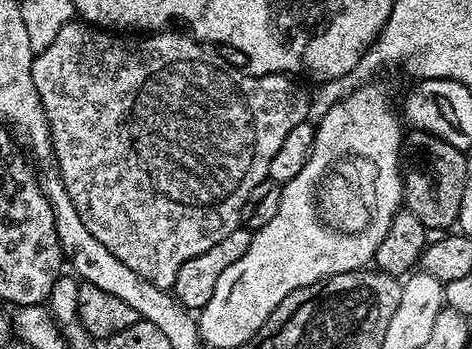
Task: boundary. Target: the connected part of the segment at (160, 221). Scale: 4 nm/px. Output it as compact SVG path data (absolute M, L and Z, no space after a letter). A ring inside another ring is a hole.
M80 19L66 22L62 31L54 38L54 43L32 59L32 74L34 87L38 87L38 99L42 111L48 120L48 130L52 140L52 155L55 168L60 170L60 177L66 183L66 191L78 207L78 215L82 215L82 223L109 249L115 257L130 271L134 271L144 281L154 283L154 287L171 290L174 279L178 279L178 270L186 259L194 259L194 255L202 255L214 247L214 243L222 243L230 231L241 228L242 207L249 197L250 191L258 187L258 183L269 180L270 159L278 155L278 147L282 147L286 135L298 123L308 120L309 94L303 93L295 85L291 76L282 73L271 73L254 77L251 73L231 65L224 57L219 57L207 44L201 43L191 35L183 37L172 31L152 31L147 35L121 35L95 25L85 23Z

